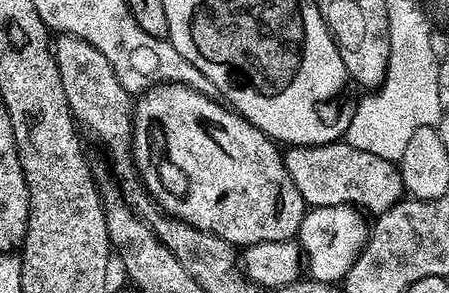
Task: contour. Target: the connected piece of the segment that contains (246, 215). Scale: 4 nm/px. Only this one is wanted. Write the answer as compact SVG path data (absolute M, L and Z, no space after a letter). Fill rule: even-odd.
M156 84L134 101L131 158L143 187L168 216L189 222L232 246L298 237L305 205L297 186L293 186L293 178L289 178L289 170L285 170L280 145L226 103L211 99L215 98L184 84ZM159 132L163 135L163 148L171 165L163 164Z

